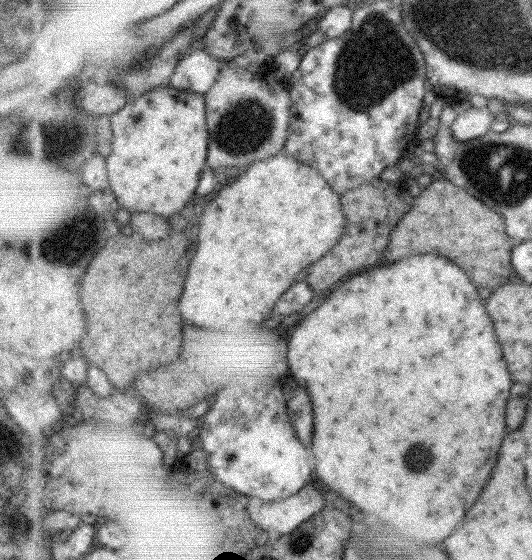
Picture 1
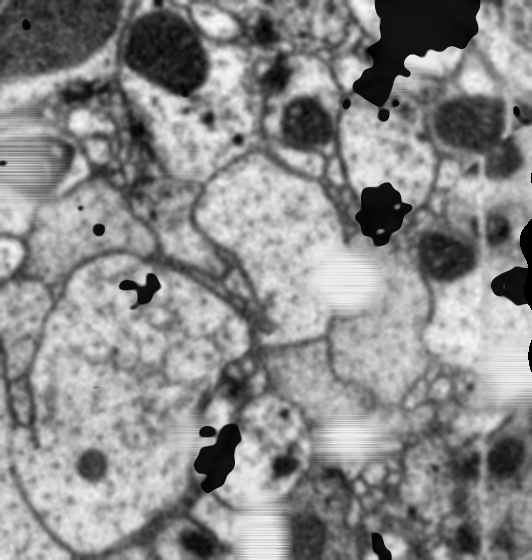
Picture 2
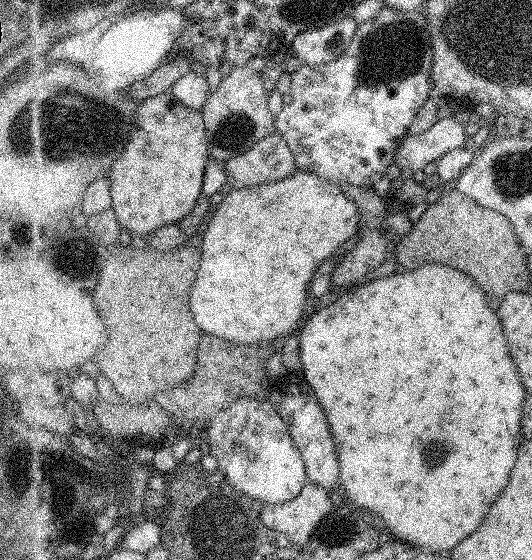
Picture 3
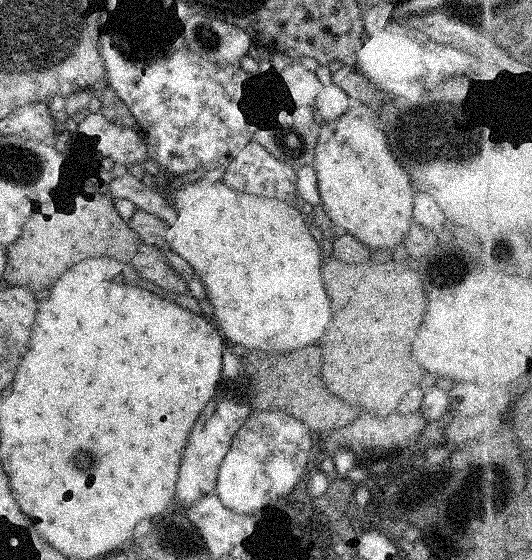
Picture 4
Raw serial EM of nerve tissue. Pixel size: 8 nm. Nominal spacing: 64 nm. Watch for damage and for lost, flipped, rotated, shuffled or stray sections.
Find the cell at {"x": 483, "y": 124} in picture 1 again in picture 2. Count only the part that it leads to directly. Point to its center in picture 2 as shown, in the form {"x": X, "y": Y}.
{"x": 83, "y": 122}

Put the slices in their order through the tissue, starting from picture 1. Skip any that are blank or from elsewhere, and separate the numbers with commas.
1, 2, 3, 4

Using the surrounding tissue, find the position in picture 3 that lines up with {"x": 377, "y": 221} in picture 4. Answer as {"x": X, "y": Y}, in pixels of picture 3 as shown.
{"x": 146, "y": 212}

